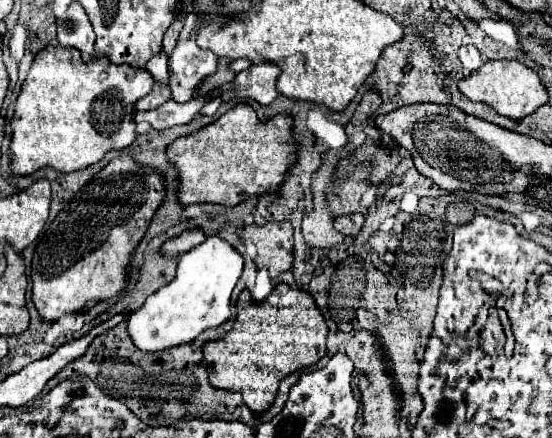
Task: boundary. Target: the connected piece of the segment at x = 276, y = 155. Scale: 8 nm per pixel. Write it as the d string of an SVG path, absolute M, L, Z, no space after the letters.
M237 104L217 122L173 140L165 154L179 172L179 204L189 206L209 202L235 206L251 196L279 190L285 172L295 162L291 126L293 120L287 114L277 114L261 122L249 104Z

